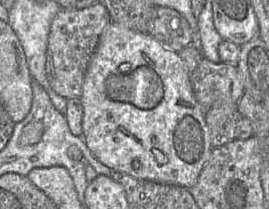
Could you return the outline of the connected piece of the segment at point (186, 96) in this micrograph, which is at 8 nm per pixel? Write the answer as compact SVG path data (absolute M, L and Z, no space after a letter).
M110 22L100 36L82 85L82 137L95 158L112 171L158 183L190 189L198 181L213 146L205 112L195 99L190 72L171 49L147 33Z

